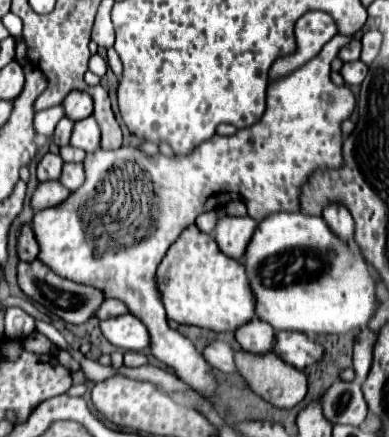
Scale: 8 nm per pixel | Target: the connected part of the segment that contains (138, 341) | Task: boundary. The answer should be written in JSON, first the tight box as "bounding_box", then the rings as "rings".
{"bounding_box":[101,313,149,351],"rings":[[[129,313],[101,321],[101,333],[111,345],[125,351],[143,351],[149,347],[149,333],[145,325]]]}

